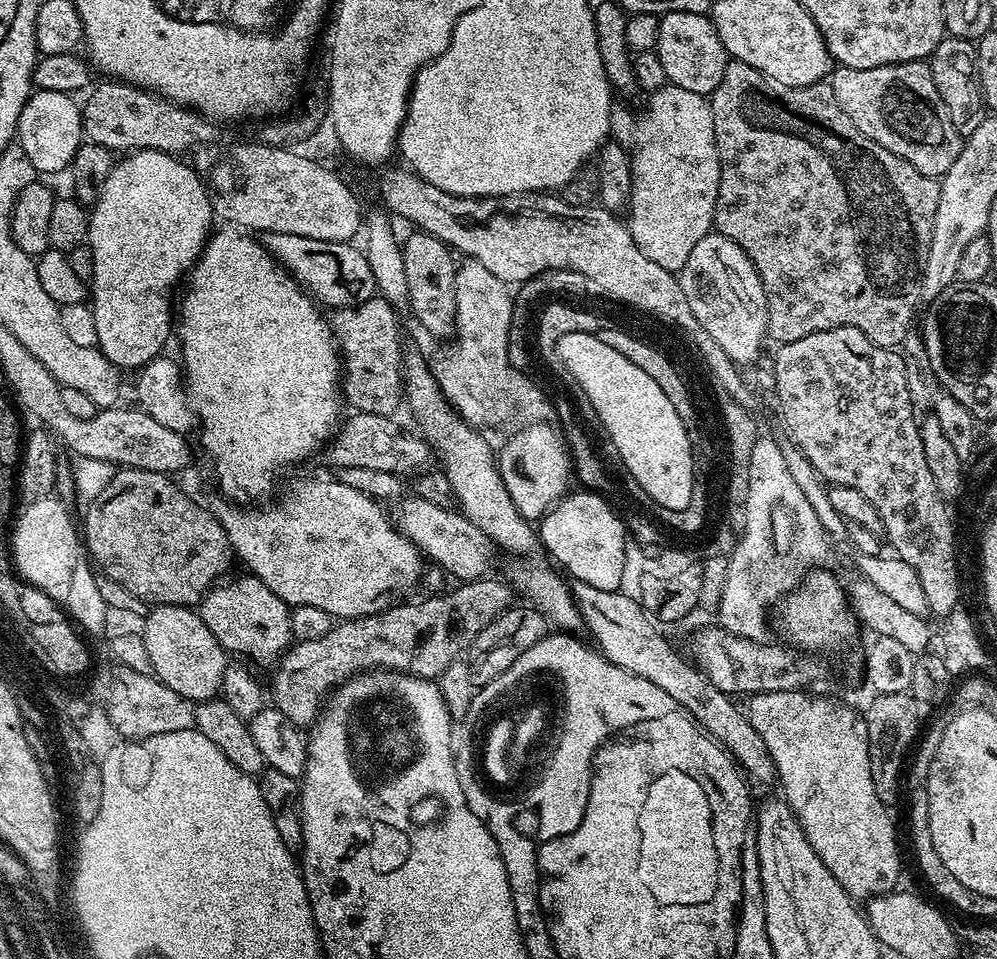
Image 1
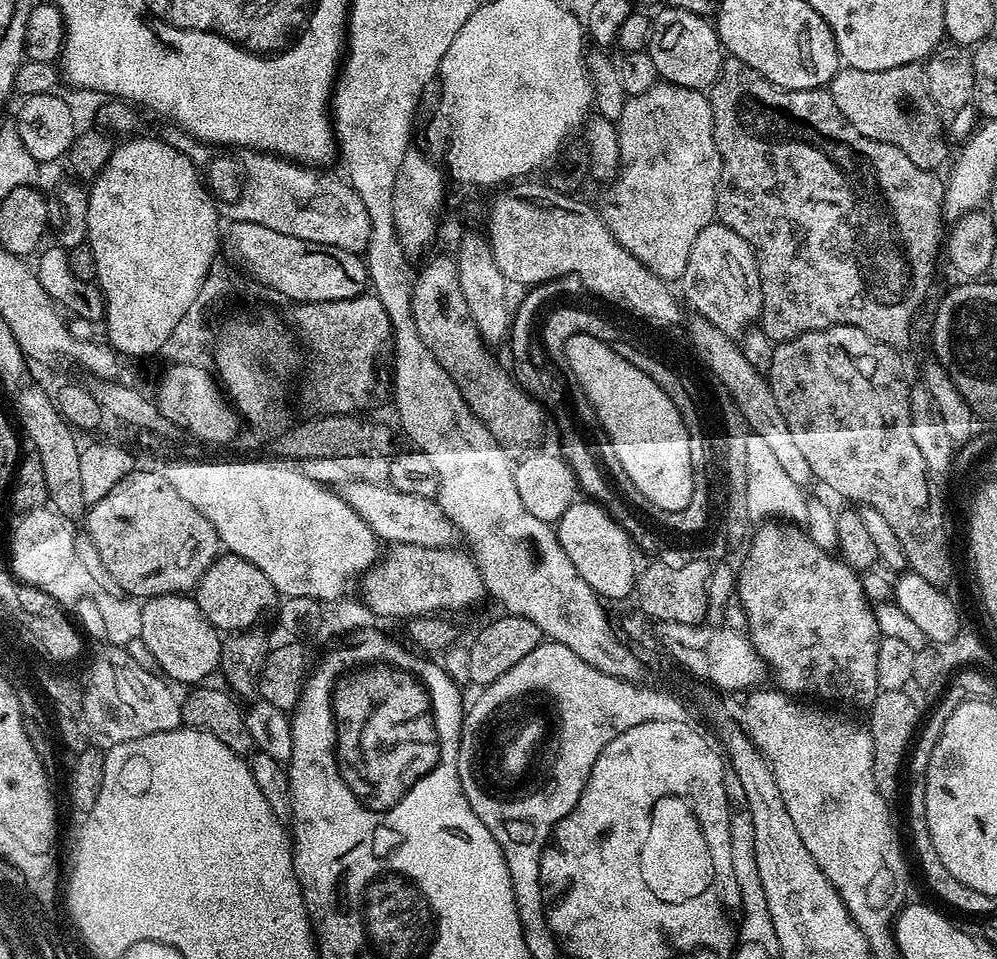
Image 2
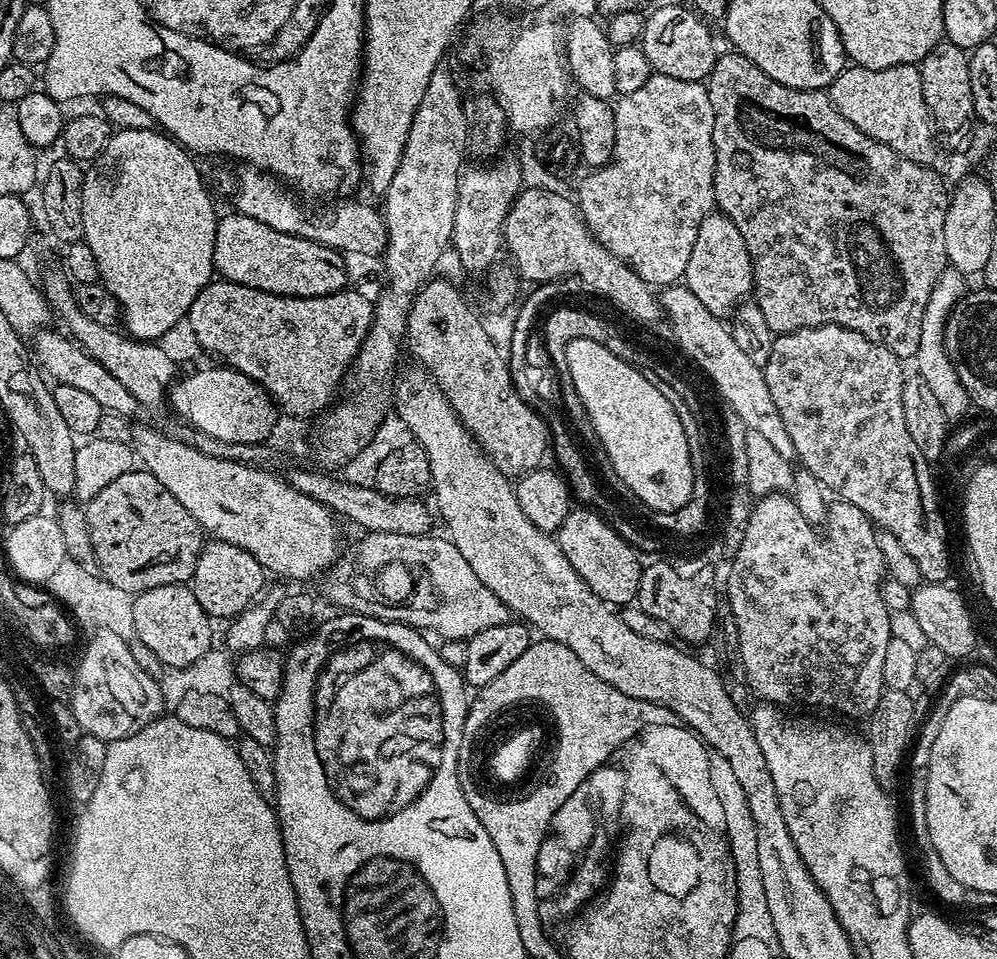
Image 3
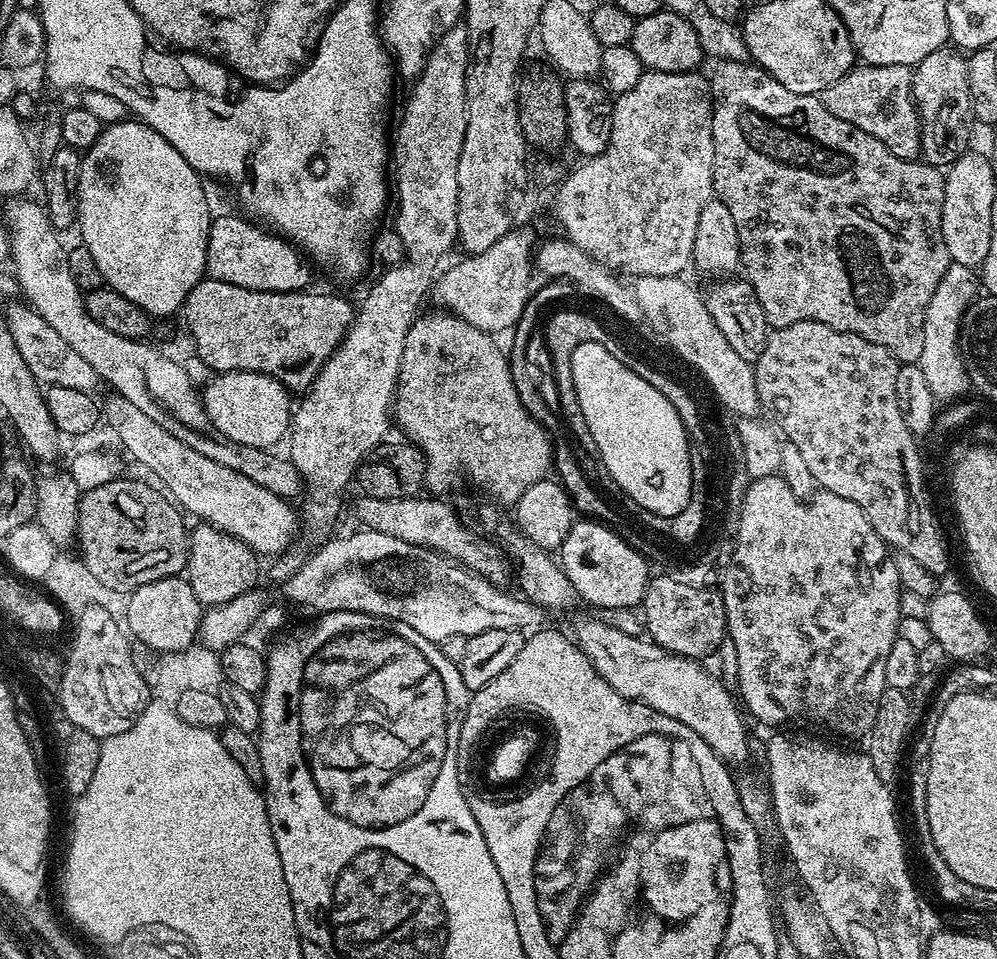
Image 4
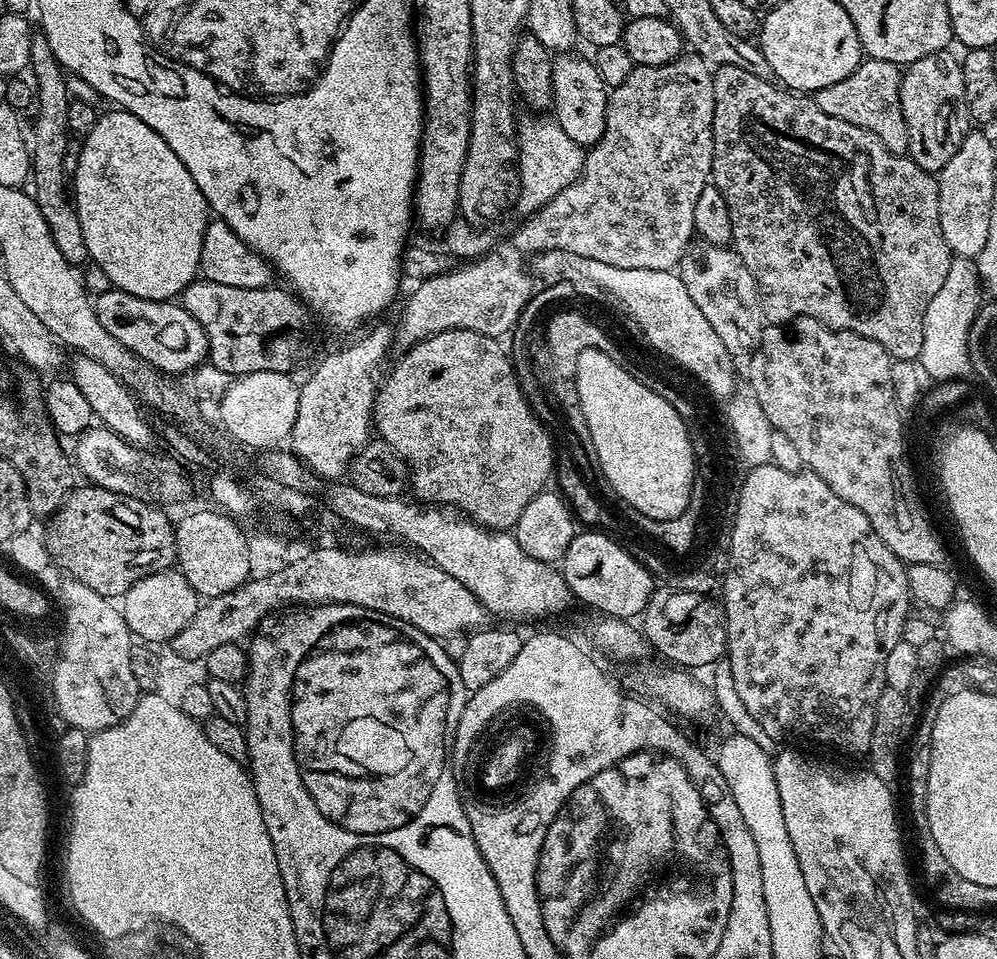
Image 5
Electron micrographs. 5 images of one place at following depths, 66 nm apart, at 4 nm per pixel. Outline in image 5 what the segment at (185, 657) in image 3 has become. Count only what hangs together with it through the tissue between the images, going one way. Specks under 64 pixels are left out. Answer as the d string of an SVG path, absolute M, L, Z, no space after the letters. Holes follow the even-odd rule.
M179 570L166 572L152 572L143 576L122 597L122 611L124 621L133 637L147 642L149 645L157 646L163 642L170 642L184 629L194 618L198 607L196 591L186 582L186 578Z

